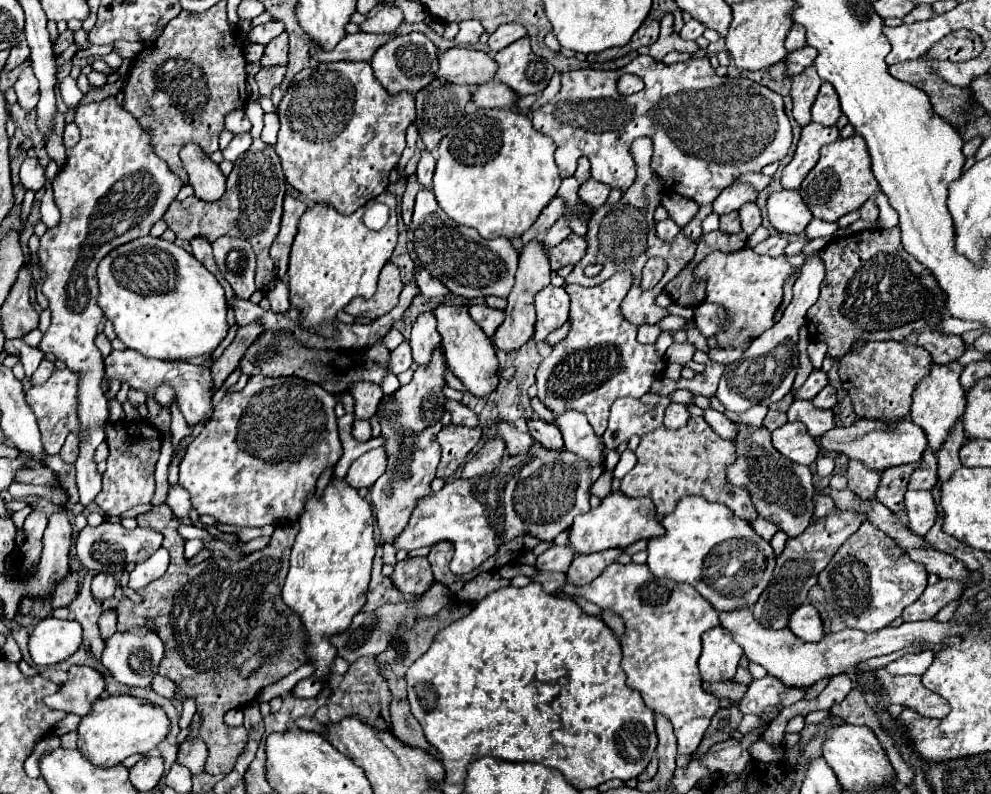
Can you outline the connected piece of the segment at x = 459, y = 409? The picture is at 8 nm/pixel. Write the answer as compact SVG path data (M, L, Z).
M446 400L444 408L450 410L454 424L460 424L460 426L466 426L466 428L476 428L476 426L480 424L480 422L478 422L478 414L474 414L474 412L472 412L468 406L464 406L462 402Z

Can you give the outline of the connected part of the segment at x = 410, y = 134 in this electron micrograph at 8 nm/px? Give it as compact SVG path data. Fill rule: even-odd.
M412 124L412 126L406 130L406 150L402 152L402 158L400 158L400 162L398 162L400 168L404 168L406 162L414 156L414 152L416 152L416 142L418 142L418 130L416 130L416 126Z

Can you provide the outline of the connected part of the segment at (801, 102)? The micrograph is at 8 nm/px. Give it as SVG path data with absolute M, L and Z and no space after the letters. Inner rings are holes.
M808 66L808 70L792 76L790 82L792 82L790 96L794 102L794 120L800 126L806 126L806 124L810 124L810 108L812 108L812 102L818 94L822 80L816 74L816 70L812 66Z

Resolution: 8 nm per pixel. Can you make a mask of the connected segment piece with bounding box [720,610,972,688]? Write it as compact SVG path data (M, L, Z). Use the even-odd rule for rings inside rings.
M736 610L736 612L728 612L728 614L720 614L720 624L736 638L736 642L742 646L744 654L752 662L762 664L770 676L780 678L784 684L800 686L800 688L812 686L814 682L818 682L822 678L830 678L830 676L836 676L842 672L852 672L856 668L856 664L860 664L868 658L886 656L886 654L892 654L892 652L902 650L906 646L918 646L922 642L940 644L944 640L944 636L966 634L972 628L972 624L958 626L954 622L942 624L936 620L924 620L924 622L904 622L898 628L886 626L878 632L862 632L862 630L844 628L840 632L828 634L820 642L808 644L808 642L802 642L800 638L796 638L796 634L792 634L788 628L768 630L768 628L760 626L754 620L752 610Z

